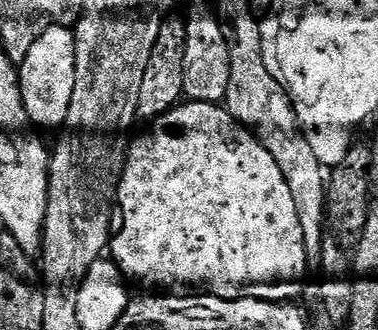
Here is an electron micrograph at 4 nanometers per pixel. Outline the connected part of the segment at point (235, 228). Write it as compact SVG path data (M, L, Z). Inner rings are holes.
M189 101L175 105L155 121L151 122L149 133L136 137L126 149L124 173L120 177L120 185L116 188L118 202L118 228L110 241L110 257L120 268L125 278L133 277L144 285L161 285L161 290L176 291L179 285L189 285L189 290L203 291L205 294L220 297L224 301L237 301L243 297L252 297L256 301L275 301L292 303L300 293L300 281L304 272L310 268L308 252L302 239L302 223L298 223L298 213L294 211L294 199L290 196L290 187L286 187L286 179L282 179L282 171L278 171L278 163L274 163L274 155L262 147L262 143L250 130L239 125L232 118L227 108L211 101Z

